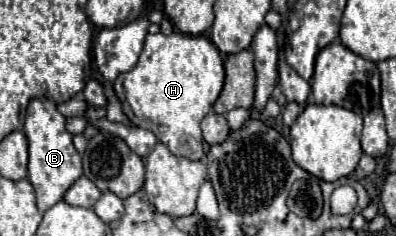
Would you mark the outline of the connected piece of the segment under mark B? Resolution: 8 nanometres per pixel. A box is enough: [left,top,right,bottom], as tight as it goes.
[25,98,83,214]

